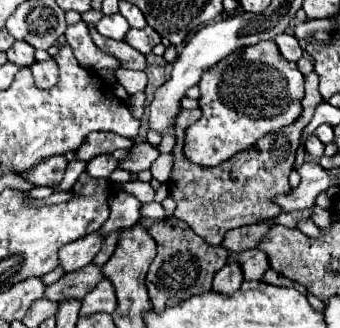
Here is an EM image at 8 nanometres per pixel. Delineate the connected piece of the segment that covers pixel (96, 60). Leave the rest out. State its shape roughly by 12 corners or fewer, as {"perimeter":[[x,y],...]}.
{"perimeter":[[86,22],[68,26],[76,60],[92,72],[118,70],[120,60],[90,40]]}

